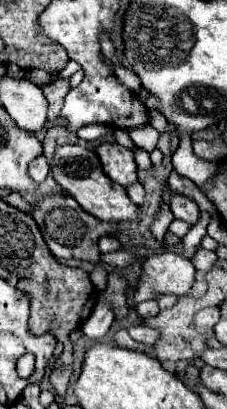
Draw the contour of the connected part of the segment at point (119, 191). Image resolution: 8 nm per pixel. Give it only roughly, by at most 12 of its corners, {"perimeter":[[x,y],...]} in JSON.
{"perimeter":[[59,146],[53,180],[89,214],[135,222],[137,206],[93,150]]}

